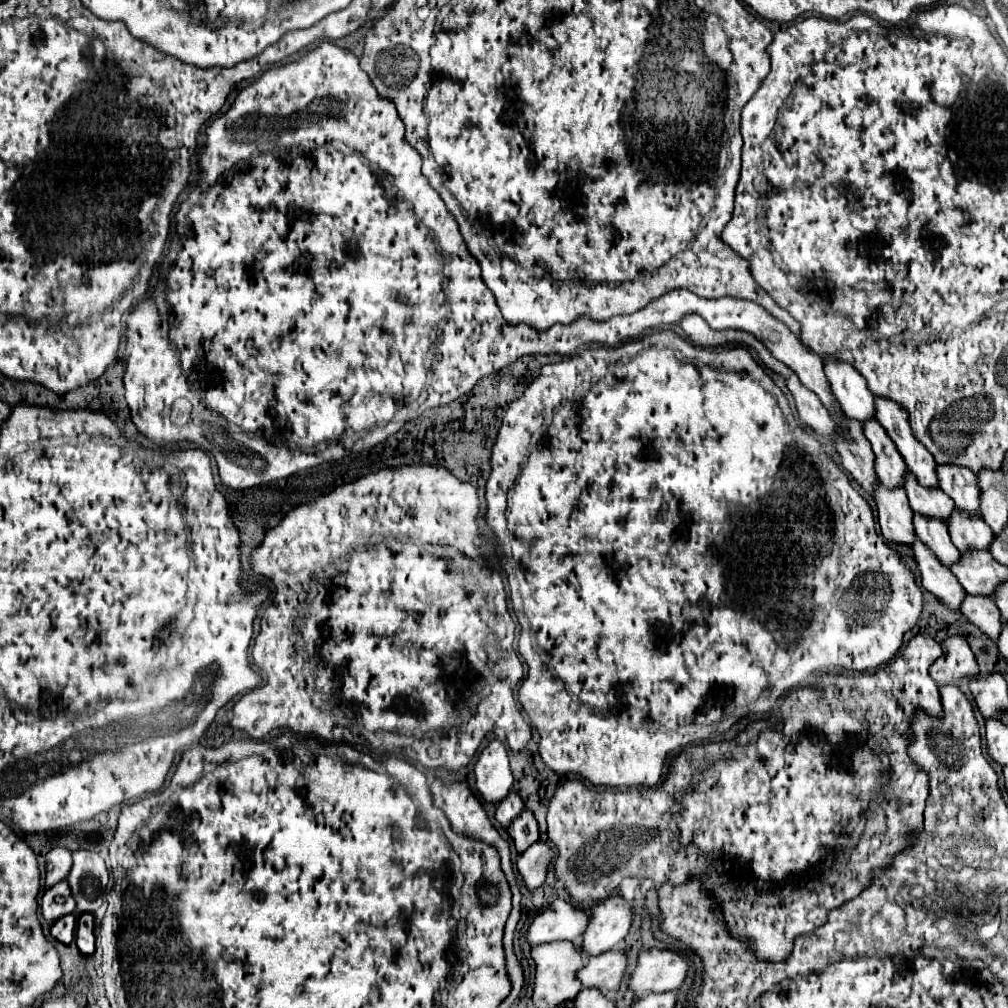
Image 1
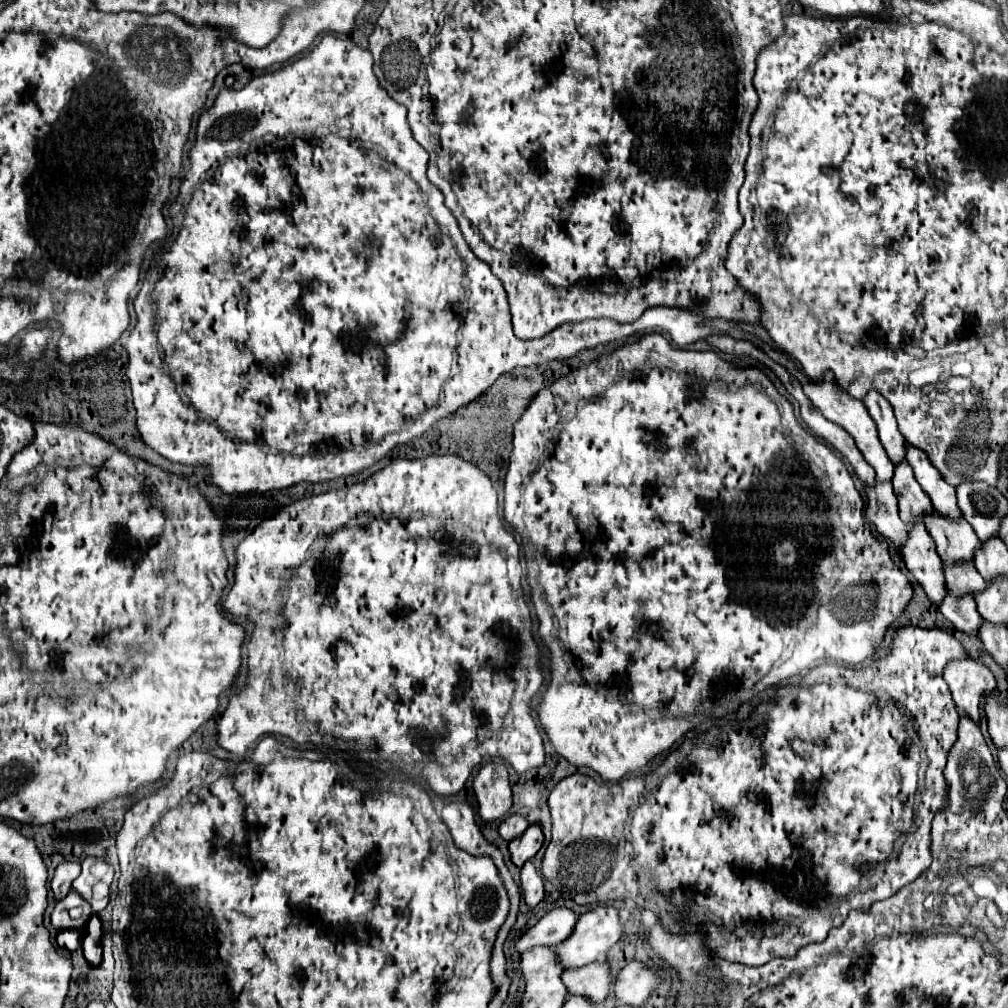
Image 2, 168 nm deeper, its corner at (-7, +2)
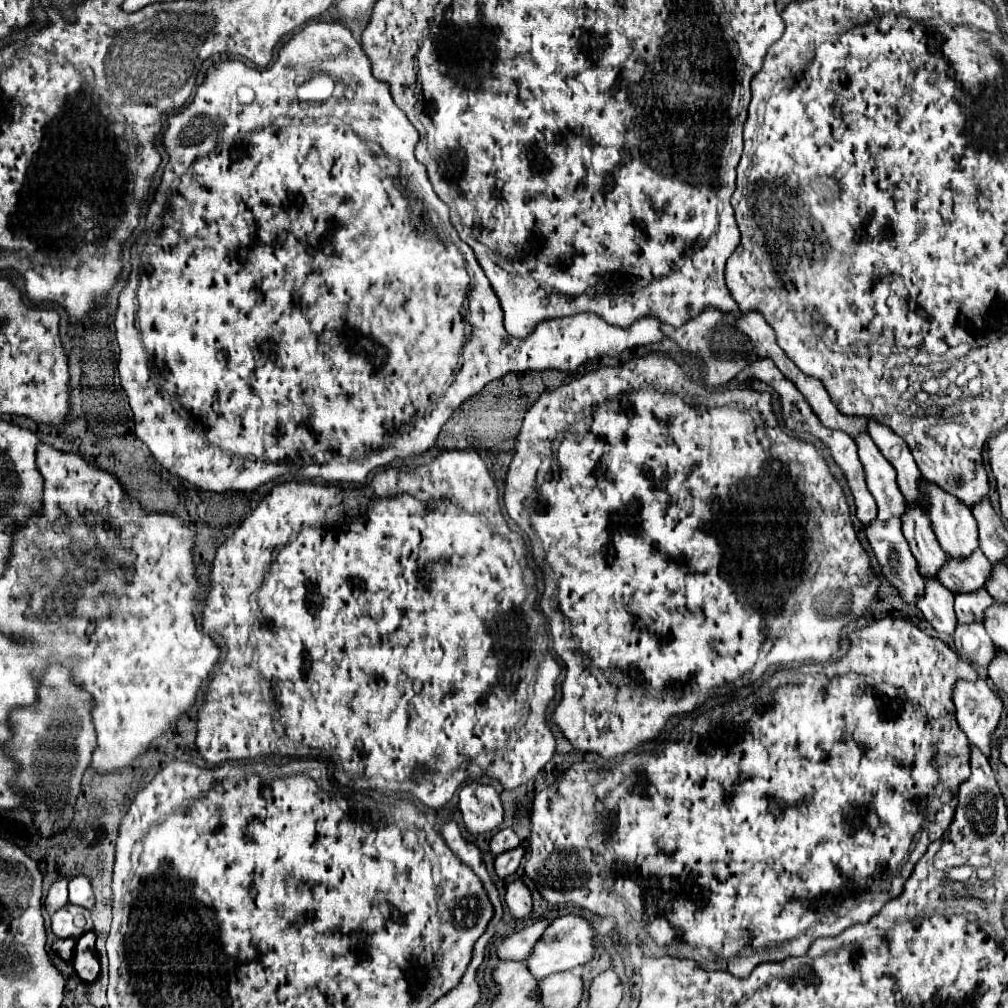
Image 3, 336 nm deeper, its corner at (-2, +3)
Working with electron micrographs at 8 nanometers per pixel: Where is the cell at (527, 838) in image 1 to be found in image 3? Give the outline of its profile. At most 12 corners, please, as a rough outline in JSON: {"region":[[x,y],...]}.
{"region":[[519,846],[495,858],[495,872],[505,880],[519,868],[525,850]]}

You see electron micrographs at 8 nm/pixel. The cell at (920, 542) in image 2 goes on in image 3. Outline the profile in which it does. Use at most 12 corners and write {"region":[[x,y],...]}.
{"region":[[925,582],[917,602],[945,636],[957,626],[953,598],[941,582]]}

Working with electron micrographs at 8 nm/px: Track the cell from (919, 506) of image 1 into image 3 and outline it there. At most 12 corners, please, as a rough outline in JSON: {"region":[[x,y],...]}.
{"region":[[983,552],[951,562],[939,582],[953,594],[981,590],[991,578]]}

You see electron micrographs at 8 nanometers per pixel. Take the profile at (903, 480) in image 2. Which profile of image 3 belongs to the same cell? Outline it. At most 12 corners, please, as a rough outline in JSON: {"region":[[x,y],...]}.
{"region":[[911,510],[901,518],[903,534],[919,574],[935,580],[947,564],[929,518]]}

